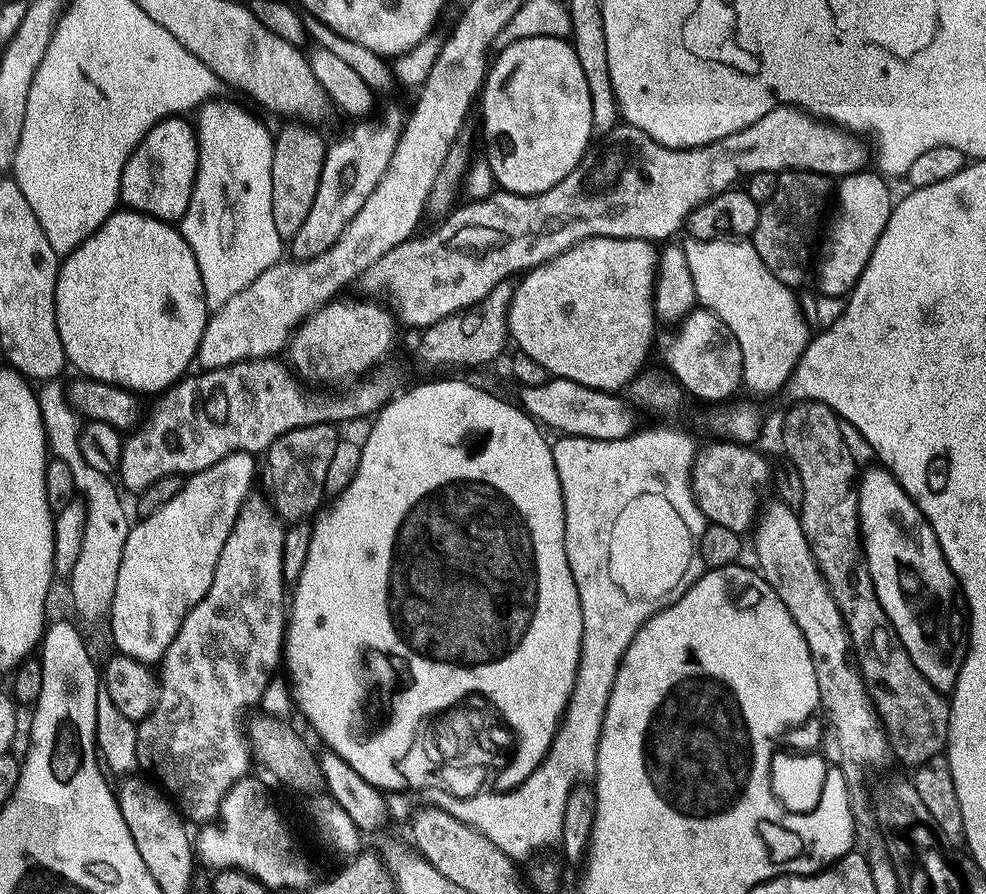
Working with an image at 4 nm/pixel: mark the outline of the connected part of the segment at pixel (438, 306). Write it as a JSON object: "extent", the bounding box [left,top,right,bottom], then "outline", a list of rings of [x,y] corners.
{"extent":[359,106,865,330],"outline":[[[781,106],[779,108],[771,108],[766,114],[762,114],[762,118],[758,118],[758,122],[750,122],[750,126],[746,126],[742,130],[738,130],[734,134],[726,134],[726,138],[718,138],[709,144],[703,144],[701,148],[667,148],[658,142],[654,142],[654,138],[650,138],[650,134],[646,134],[642,130],[638,130],[632,124],[623,122],[617,123],[615,128],[611,128],[609,132],[603,133],[584,153],[583,158],[574,166],[574,170],[570,171],[566,177],[562,178],[557,185],[551,186],[544,193],[534,194],[533,196],[520,196],[518,193],[506,192],[503,190],[493,191],[491,196],[487,196],[484,200],[468,200],[464,205],[453,207],[451,211],[443,217],[444,220],[437,226],[433,232],[428,232],[424,237],[413,238],[402,242],[398,246],[394,246],[394,250],[390,250],[386,254],[382,254],[382,258],[378,258],[378,262],[371,264],[364,275],[360,277],[359,287],[365,288],[365,293],[376,294],[372,292],[380,292],[383,288],[388,288],[388,296],[392,299],[391,307],[394,309],[395,315],[398,317],[399,323],[413,324],[416,330],[423,330],[430,327],[434,322],[438,322],[442,318],[446,318],[450,314],[454,314],[458,310],[462,310],[466,306],[474,306],[474,302],[478,302],[482,298],[486,298],[486,294],[490,294],[490,290],[494,290],[494,286],[498,286],[504,280],[512,280],[517,274],[523,274],[531,269],[537,268],[539,264],[545,264],[548,260],[553,260],[558,254],[562,254],[566,250],[570,250],[577,244],[579,240],[589,240],[590,238],[634,238],[635,240],[651,240],[653,242],[668,242],[673,239],[672,236],[676,231],[685,227],[689,213],[697,208],[702,202],[706,202],[710,198],[714,198],[718,194],[722,194],[727,188],[733,187],[737,183],[736,180],[747,178],[758,174],[759,172],[817,172],[829,178],[839,178],[849,176],[851,172],[861,171],[865,167],[864,164],[864,148],[859,144],[861,141],[857,139],[853,133],[837,128],[823,119],[811,116],[810,113],[802,108],[794,108],[791,106]]]}

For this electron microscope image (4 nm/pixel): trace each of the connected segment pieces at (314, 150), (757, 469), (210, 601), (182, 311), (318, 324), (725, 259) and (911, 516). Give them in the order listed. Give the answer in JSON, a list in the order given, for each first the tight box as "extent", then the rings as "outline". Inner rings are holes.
[{"extent":[272,122,326,242],"outline":[[[288,122],[284,129],[274,136],[272,145],[272,209],[274,210],[274,227],[278,230],[281,241],[288,242],[302,222],[306,222],[306,214],[310,214],[310,206],[314,206],[314,194],[318,194],[318,182],[324,165],[326,139],[319,132],[319,127],[308,122]]]},{"extent":[692,440,772,534],"outline":[[[730,440],[712,442],[699,449],[692,462],[692,497],[708,524],[724,526],[739,534],[746,533],[758,519],[762,508],[760,495],[769,491],[772,464],[755,447],[734,444]]]},{"extent":[136,495,286,826],"outline":[[[249,495],[248,499],[244,501],[244,505],[240,508],[238,518],[234,522],[234,530],[230,530],[230,538],[226,538],[226,546],[222,546],[222,554],[218,558],[218,566],[214,566],[214,578],[210,582],[210,590],[202,598],[202,602],[198,602],[198,606],[194,606],[194,610],[190,610],[190,614],[186,614],[186,618],[182,622],[174,642],[170,642],[164,659],[160,661],[158,665],[156,705],[153,706],[151,714],[145,720],[139,721],[138,724],[138,739],[136,741],[137,765],[141,769],[145,768],[143,771],[167,793],[185,821],[191,822],[193,825],[196,823],[196,826],[203,826],[215,821],[216,817],[220,814],[222,798],[226,798],[230,786],[234,786],[234,782],[238,782],[242,777],[249,775],[249,737],[246,735],[243,727],[240,729],[240,719],[243,718],[244,711],[247,708],[253,707],[255,709],[259,705],[268,681],[273,679],[275,672],[272,671],[275,668],[279,669],[282,664],[284,630],[286,627],[286,583],[283,578],[283,540],[286,528],[267,499],[263,495],[256,495]]]},{"extent":[56,210,210,394],"outline":[[[131,210],[113,212],[106,218],[106,222],[102,222],[102,226],[98,226],[98,230],[91,232],[79,246],[63,257],[60,273],[56,279],[56,325],[58,334],[62,338],[65,361],[71,367],[73,364],[80,371],[77,373],[81,377],[116,384],[119,388],[126,388],[129,392],[137,394],[163,393],[191,369],[188,367],[196,360],[196,351],[202,342],[202,334],[209,315],[210,310],[206,306],[206,298],[202,290],[202,274],[198,274],[198,262],[194,262],[194,254],[185,242],[179,227],[173,226],[166,220],[155,220],[153,216],[147,216],[141,212]]]},{"extent":[286,298,398,386],"outline":[[[333,298],[327,304],[316,309],[296,327],[292,339],[286,345],[286,360],[293,373],[308,386],[348,386],[381,367],[392,352],[392,343],[396,340],[398,320],[387,307],[375,304],[375,299],[344,300]]]},{"extent":[682,239,810,396],"outline":[[[685,239],[682,247],[690,274],[694,274],[697,301],[713,312],[738,338],[742,346],[743,383],[752,392],[768,396],[787,385],[796,363],[810,339],[809,321],[804,319],[797,293],[783,284],[758,258],[751,239]]]},{"extent":[858,467,966,694],"outline":[[[875,467],[865,472],[863,469],[858,480],[858,514],[864,560],[868,563],[878,602],[882,602],[886,618],[890,618],[906,654],[910,654],[910,662],[918,666],[922,678],[926,678],[934,690],[948,694],[956,684],[966,651],[966,608],[962,603],[962,593],[956,583],[956,575],[950,570],[942,554],[942,546],[938,546],[938,538],[922,510],[918,510],[910,494],[902,490],[887,468]]]}]

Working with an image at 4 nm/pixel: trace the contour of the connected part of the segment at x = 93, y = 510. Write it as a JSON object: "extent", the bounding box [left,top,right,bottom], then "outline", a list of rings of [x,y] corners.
{"extent":[38,379,130,620],"outline":[[[59,379],[41,383],[38,388],[38,399],[48,451],[55,459],[70,466],[70,474],[74,474],[76,490],[84,505],[82,550],[78,550],[78,562],[74,562],[70,583],[75,611],[80,616],[82,614],[86,619],[92,620],[95,616],[107,617],[108,609],[112,606],[114,586],[118,582],[118,566],[122,562],[122,550],[126,546],[130,519],[128,520],[127,514],[124,513],[124,504],[120,501],[121,489],[109,476],[94,470],[94,466],[90,466],[86,458],[82,458],[82,450],[78,446],[82,417],[69,404],[65,385],[60,383]]]}

